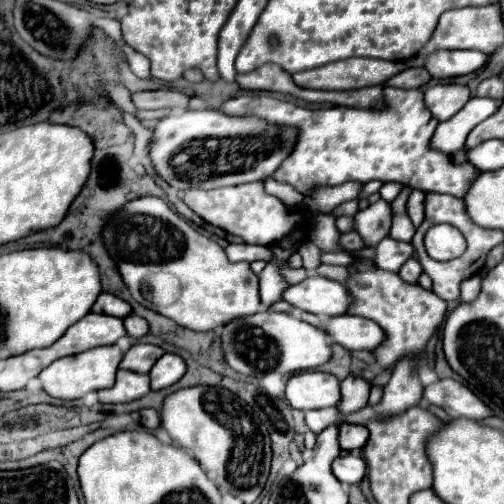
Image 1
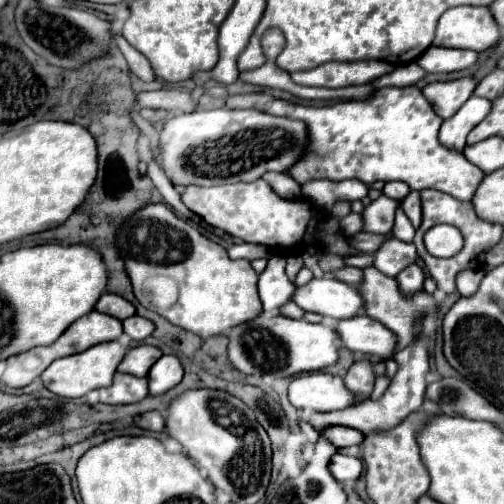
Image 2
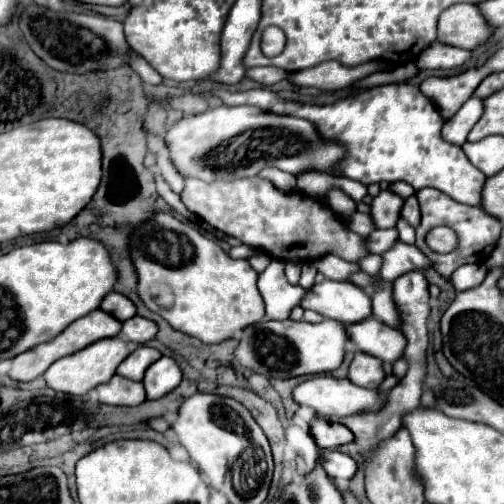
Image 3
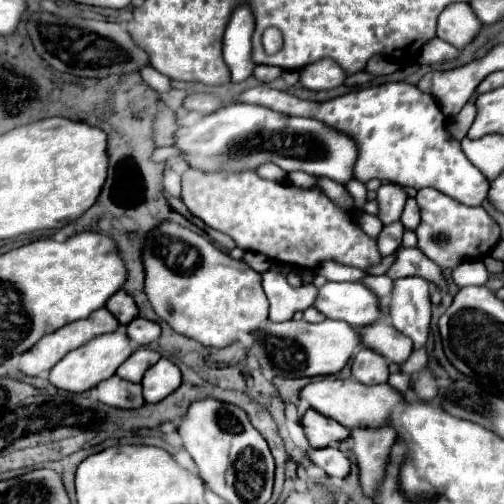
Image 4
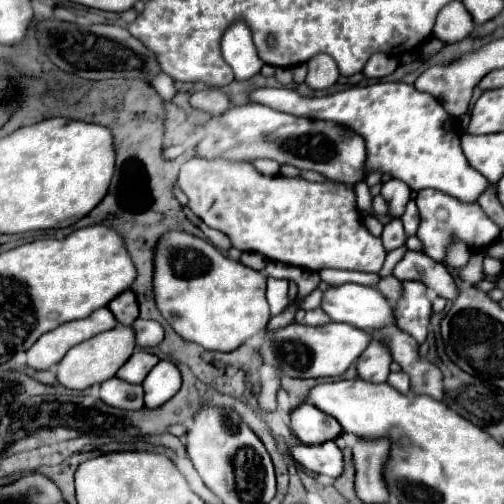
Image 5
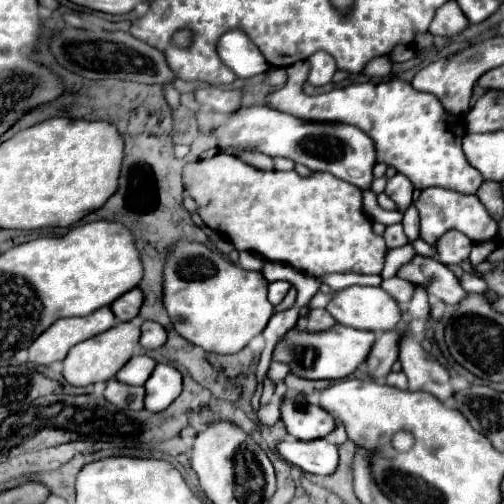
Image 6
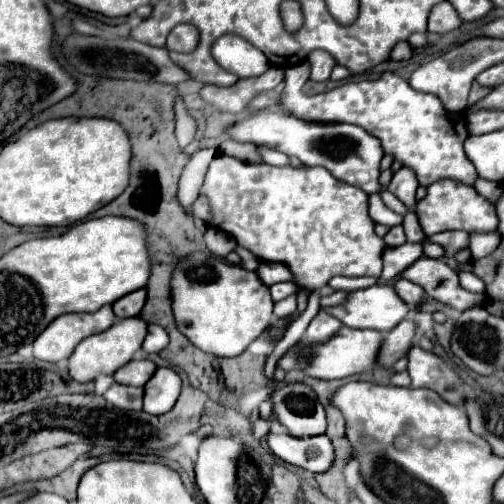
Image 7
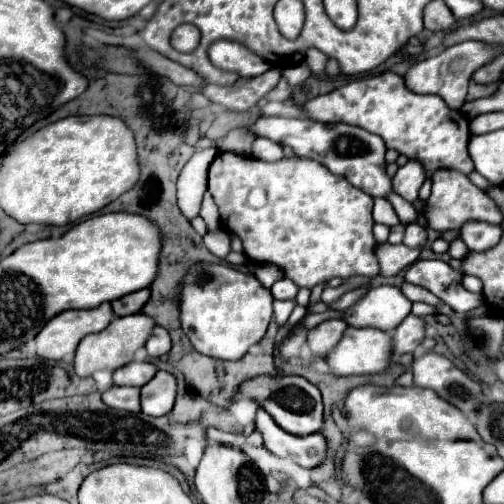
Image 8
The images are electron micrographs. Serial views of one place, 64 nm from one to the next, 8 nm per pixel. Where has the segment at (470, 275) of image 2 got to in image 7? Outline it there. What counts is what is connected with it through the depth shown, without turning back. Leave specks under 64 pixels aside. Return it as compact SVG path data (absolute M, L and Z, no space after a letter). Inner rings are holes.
M494 230L494 232L470 232L468 240L470 240L468 248L472 252L472 258L480 258L480 256L490 254L500 244L500 232L498 230Z

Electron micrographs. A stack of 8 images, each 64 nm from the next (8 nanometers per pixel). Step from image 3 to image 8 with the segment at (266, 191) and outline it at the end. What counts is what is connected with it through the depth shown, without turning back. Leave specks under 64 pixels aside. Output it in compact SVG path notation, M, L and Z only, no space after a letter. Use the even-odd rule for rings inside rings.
M220 152L210 164L208 190L228 230L242 238L244 252L260 264L274 264L298 286L312 288L334 276L378 276L372 236L372 196L302 156L278 162Z

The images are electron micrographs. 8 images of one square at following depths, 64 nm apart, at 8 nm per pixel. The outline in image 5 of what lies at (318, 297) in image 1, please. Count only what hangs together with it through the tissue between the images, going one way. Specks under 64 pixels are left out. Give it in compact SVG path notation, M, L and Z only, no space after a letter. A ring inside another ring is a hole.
M362 284L330 286L324 292L320 308L334 322L346 322L354 328L368 332L376 332L394 324L392 304L378 288L372 286Z

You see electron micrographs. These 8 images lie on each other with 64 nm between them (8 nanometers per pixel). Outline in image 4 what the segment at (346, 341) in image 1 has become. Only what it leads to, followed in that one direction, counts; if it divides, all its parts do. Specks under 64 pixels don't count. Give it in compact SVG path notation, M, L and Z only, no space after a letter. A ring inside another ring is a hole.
M376 322L360 328L360 336L362 346L380 352L386 360L396 364L404 364L414 350L412 340L408 340L408 336L404 336L402 332L396 332L396 328L386 322Z

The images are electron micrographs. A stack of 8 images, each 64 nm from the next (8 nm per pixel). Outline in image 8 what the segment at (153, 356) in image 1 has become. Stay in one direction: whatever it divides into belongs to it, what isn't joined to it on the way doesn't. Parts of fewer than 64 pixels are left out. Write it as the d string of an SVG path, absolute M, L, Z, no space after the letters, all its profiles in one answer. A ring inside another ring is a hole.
M130 362L114 372L114 386L138 386L142 388L156 374L156 366L150 362Z

